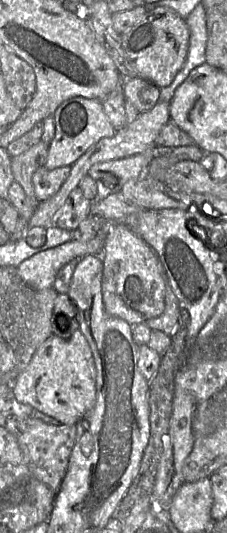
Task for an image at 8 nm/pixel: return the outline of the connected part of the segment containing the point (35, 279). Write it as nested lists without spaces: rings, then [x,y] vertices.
[[[103,232],[82,242],[76,238],[55,248],[36,253],[24,260],[16,269],[26,284],[36,290],[53,287],[59,270],[72,260],[86,255],[101,255],[105,242]]]

